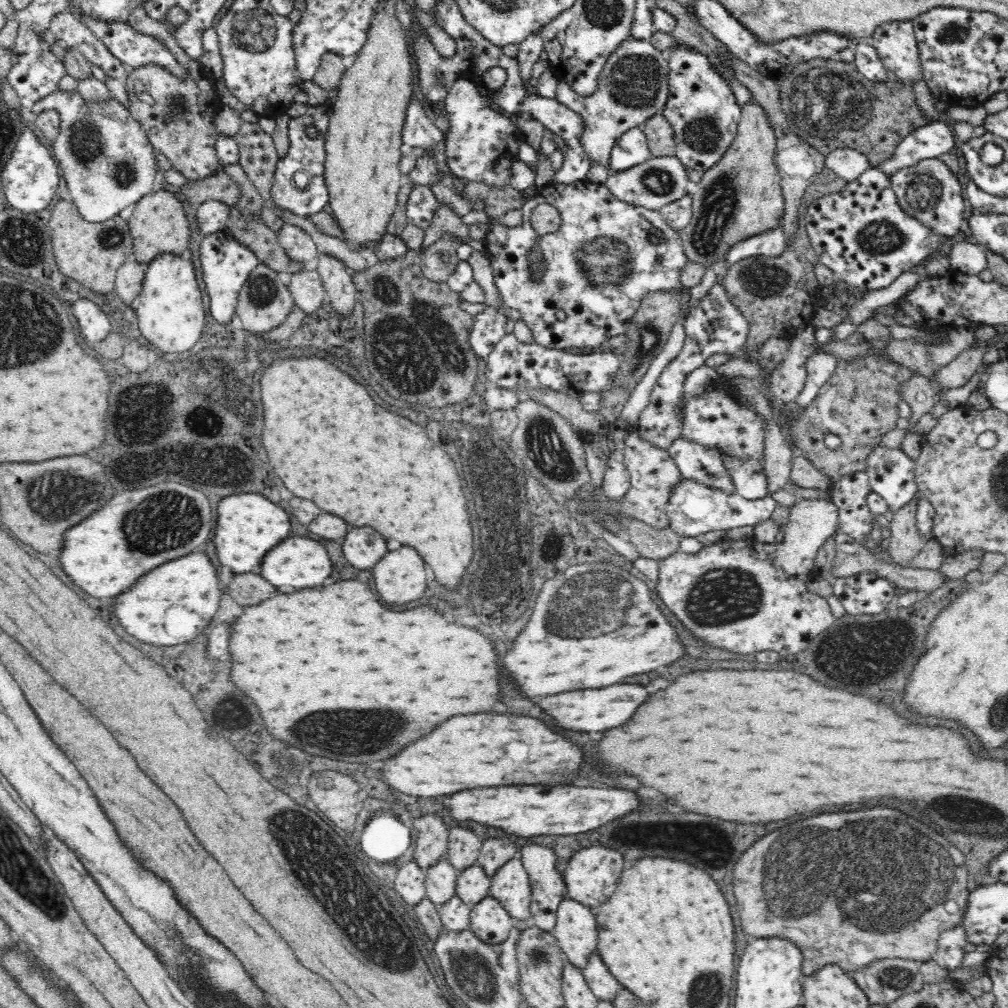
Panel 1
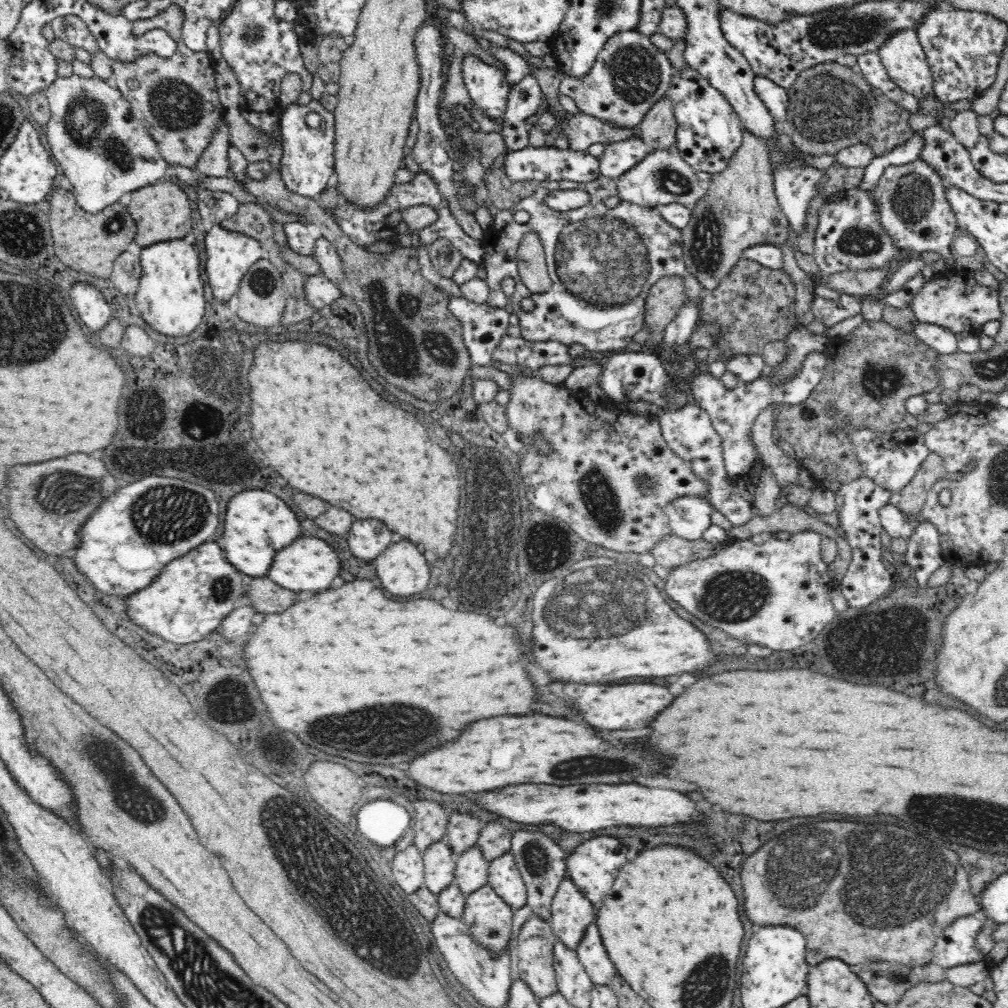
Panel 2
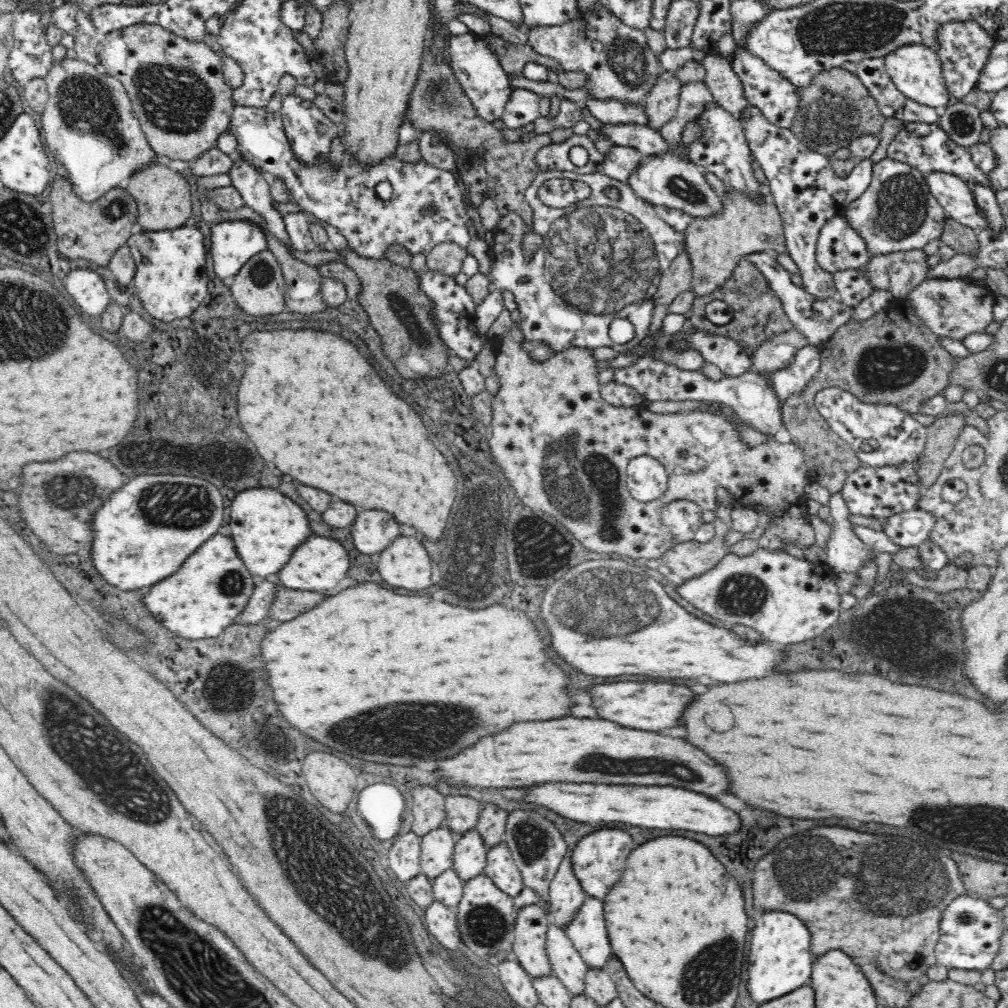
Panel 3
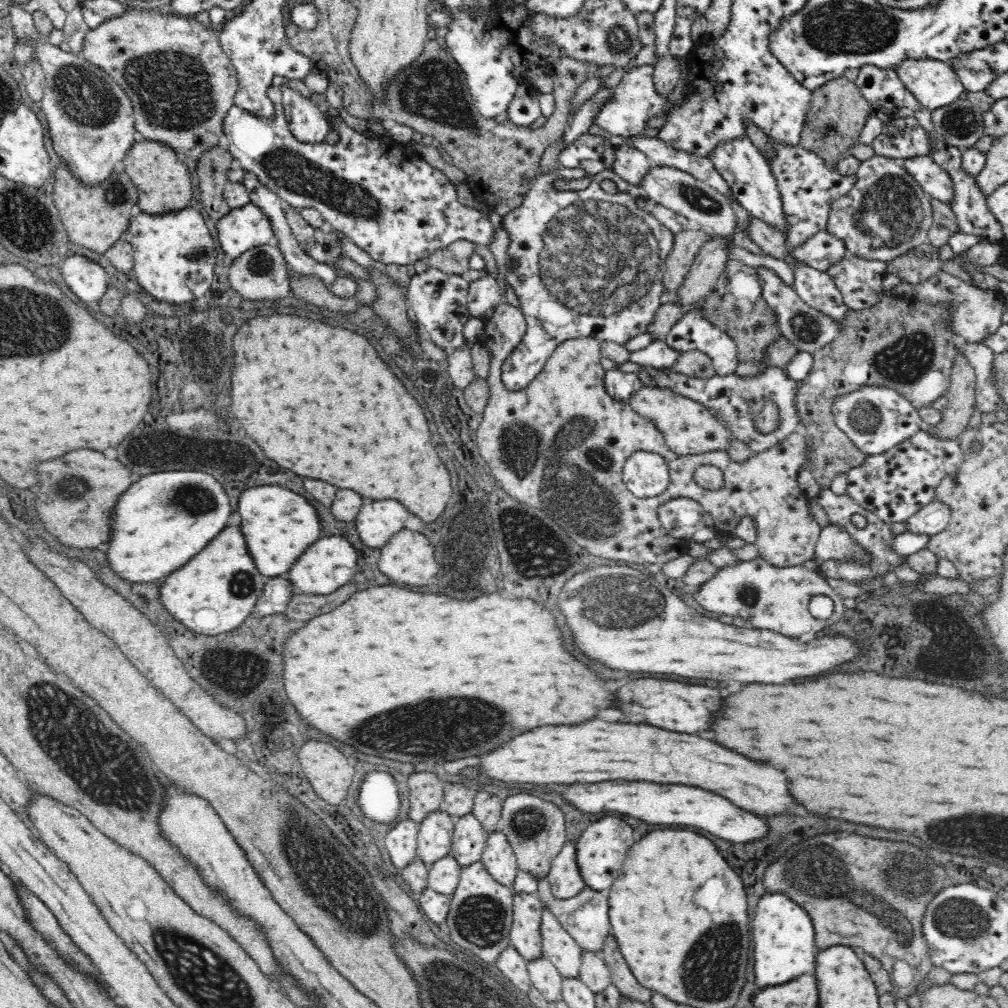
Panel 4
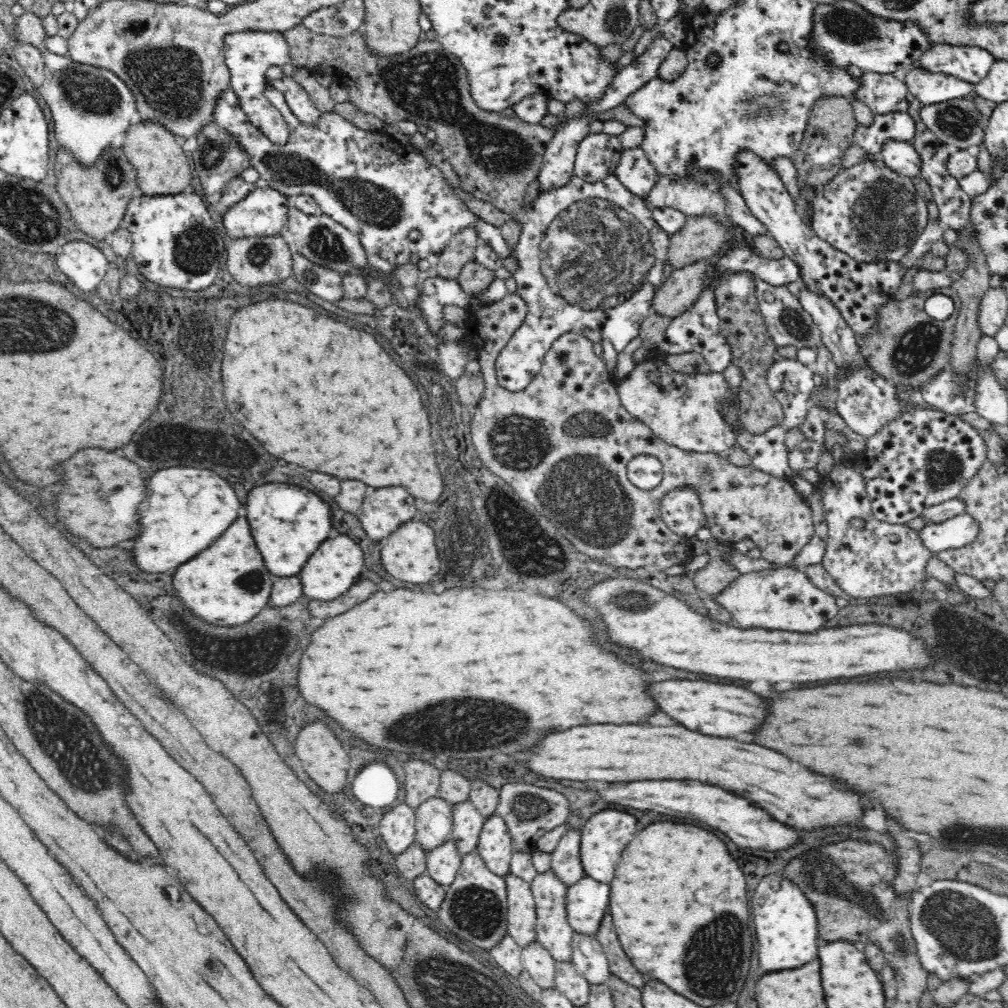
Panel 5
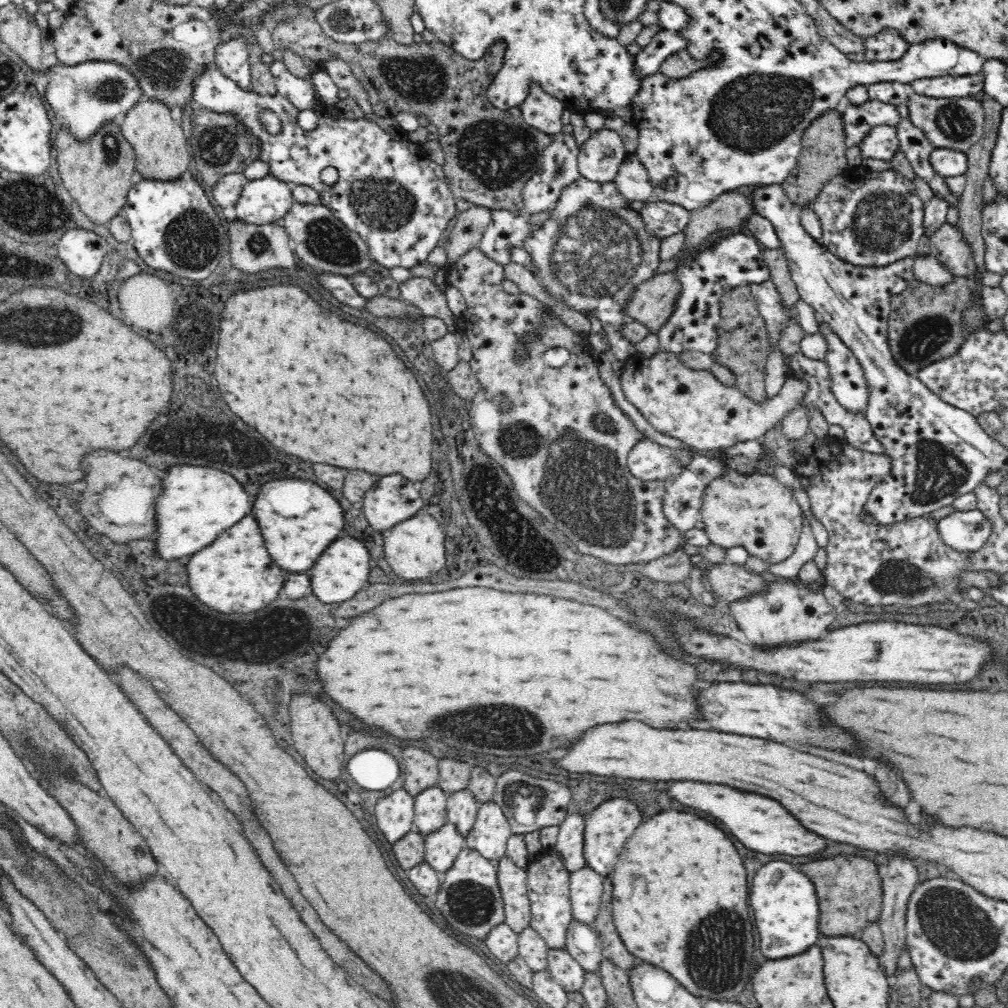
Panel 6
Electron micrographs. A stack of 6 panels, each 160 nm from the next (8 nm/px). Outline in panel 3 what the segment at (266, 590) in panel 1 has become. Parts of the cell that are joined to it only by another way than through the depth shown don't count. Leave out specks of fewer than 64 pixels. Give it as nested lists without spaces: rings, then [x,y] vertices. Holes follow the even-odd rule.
[[[278,586],[278,592],[270,606],[270,618],[274,620],[292,620],[298,614],[314,608],[318,602],[322,602],[324,596],[318,592],[302,592],[302,590],[290,590],[284,586]]]

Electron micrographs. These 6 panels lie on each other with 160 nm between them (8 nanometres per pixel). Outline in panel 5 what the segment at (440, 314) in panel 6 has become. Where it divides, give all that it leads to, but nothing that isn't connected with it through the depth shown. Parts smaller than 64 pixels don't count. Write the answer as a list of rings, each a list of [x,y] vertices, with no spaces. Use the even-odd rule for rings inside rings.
[[[296,207],[288,211],[288,230],[292,234],[296,250],[311,260],[315,265],[324,266],[340,274],[358,273],[358,268],[369,268],[366,263],[367,252],[360,244],[358,234],[343,227],[332,218],[322,213],[320,216],[312,216],[300,212]]]

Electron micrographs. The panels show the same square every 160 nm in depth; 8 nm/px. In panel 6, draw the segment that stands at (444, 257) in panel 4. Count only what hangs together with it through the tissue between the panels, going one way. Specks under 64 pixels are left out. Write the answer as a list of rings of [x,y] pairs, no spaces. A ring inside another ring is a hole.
[[[470,207],[464,212],[459,212],[455,221],[449,241],[445,245],[446,262],[433,279],[440,294],[444,295],[450,287],[448,275],[453,273],[453,264],[469,250],[479,246],[483,232],[491,221],[491,210],[486,207]]]

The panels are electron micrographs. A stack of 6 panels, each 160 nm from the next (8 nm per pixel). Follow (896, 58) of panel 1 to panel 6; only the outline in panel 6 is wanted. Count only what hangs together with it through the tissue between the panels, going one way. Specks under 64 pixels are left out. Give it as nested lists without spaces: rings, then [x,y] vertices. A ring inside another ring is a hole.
[[[983,74],[974,76],[946,75],[920,78],[911,83],[913,92],[930,98],[962,98],[976,96],[983,90]]]

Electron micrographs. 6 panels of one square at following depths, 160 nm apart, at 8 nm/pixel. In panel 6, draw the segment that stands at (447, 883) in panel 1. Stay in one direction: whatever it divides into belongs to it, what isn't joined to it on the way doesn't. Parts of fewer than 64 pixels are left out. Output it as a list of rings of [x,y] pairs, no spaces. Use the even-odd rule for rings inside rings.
[[[438,787],[428,788],[415,796],[414,830],[426,838],[448,822],[447,794]]]

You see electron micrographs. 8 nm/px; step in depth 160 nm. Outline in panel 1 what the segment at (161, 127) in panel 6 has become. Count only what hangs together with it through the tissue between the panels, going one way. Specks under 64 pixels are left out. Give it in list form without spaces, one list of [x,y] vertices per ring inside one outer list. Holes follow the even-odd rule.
[[[154,189],[150,194],[144,195],[134,206],[132,217],[127,222],[130,236],[133,242],[133,259],[140,264],[150,264],[156,257],[163,254],[181,255],[190,242],[190,224],[186,217],[186,211],[182,207],[180,200],[166,190]]]

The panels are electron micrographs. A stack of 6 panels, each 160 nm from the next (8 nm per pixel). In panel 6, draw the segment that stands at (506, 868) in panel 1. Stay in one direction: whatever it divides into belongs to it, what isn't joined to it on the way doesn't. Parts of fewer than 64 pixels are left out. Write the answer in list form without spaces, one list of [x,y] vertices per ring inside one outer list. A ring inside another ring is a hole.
[[[496,803],[480,804],[477,813],[476,824],[465,838],[466,846],[497,864],[506,856],[507,842],[514,832]]]

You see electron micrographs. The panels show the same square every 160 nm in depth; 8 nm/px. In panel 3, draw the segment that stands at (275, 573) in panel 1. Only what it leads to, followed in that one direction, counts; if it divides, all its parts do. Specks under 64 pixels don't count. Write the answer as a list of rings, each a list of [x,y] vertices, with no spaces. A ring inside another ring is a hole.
[[[316,536],[316,538],[310,538],[308,542],[304,542],[304,546],[298,546],[294,550],[294,554],[288,560],[288,564],[284,566],[284,570],[278,572],[278,578],[286,588],[314,592],[314,590],[334,588],[346,576],[348,568],[350,568],[350,558],[348,558],[346,550],[342,548],[342,544],[338,544],[336,540],[330,540],[330,538]]]

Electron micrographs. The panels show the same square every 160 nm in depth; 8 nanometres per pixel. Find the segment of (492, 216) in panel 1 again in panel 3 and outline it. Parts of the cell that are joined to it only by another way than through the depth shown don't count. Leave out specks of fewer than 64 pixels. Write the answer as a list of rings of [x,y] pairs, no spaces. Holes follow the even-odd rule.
[[[424,42],[424,50],[422,51],[425,54],[423,55],[418,82],[411,94],[406,120],[412,122],[419,132],[432,130],[432,128],[438,133],[444,132],[447,136],[446,141],[450,140],[454,146],[462,148],[467,154],[474,155],[474,160],[479,157],[476,152],[472,153],[470,150],[472,148],[480,149],[484,146],[486,148],[486,154],[484,154],[485,169],[488,172],[486,198],[491,198],[496,203],[502,215],[509,211],[516,212],[522,220],[532,216],[532,207],[528,205],[524,196],[539,173],[536,169],[536,163],[534,163],[534,156],[540,148],[551,142],[550,135],[537,135],[526,143],[520,143],[520,141],[504,143],[500,130],[476,113],[472,101],[455,78],[448,59],[446,63],[438,65],[434,61],[434,55],[430,53],[429,45],[430,42]]]

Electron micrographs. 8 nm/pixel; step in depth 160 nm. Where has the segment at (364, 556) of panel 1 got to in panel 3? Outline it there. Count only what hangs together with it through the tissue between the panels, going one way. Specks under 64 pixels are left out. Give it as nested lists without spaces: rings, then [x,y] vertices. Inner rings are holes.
[[[362,510],[358,512],[356,520],[350,526],[352,542],[356,544],[358,552],[374,554],[382,552],[393,540],[398,538],[400,524],[394,520],[392,514],[382,510]]]

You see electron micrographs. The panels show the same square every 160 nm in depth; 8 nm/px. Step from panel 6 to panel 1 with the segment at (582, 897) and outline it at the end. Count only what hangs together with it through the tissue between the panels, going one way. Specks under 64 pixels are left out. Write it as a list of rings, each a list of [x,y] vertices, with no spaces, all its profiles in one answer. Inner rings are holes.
[[[597,952],[592,953],[586,968],[583,970],[583,975],[590,990],[599,1001],[612,1003],[622,988],[622,985],[618,984],[616,978],[608,971],[608,967]]]

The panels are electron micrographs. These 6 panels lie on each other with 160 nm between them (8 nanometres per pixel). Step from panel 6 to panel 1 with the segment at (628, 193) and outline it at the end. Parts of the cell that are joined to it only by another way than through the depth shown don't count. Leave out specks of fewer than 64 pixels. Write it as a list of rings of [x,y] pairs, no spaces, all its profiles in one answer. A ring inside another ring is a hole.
[[[642,126],[634,127],[617,140],[611,152],[610,168],[612,172],[626,170],[652,157]]]

